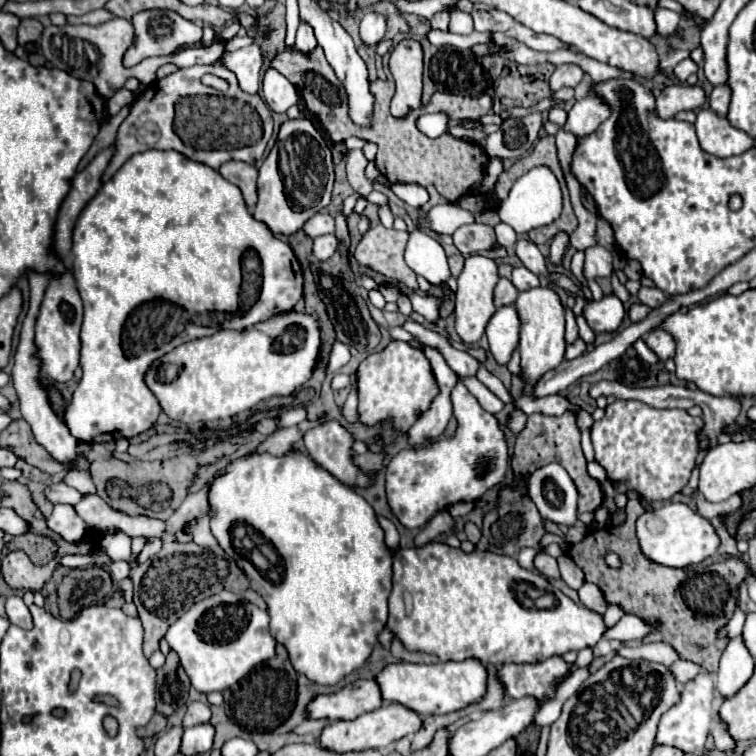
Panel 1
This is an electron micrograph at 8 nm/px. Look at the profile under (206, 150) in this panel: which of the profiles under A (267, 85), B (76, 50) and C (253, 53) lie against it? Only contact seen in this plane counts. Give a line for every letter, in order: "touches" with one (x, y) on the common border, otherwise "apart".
A: touches (265, 103)
B: touches (198, 64)
C: touches (237, 79)

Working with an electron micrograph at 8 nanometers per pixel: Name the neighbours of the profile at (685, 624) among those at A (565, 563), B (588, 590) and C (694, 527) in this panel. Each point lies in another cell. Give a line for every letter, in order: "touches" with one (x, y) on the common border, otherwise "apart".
A: touches (576, 565)
B: touches (600, 591)
C: touches (657, 561)

